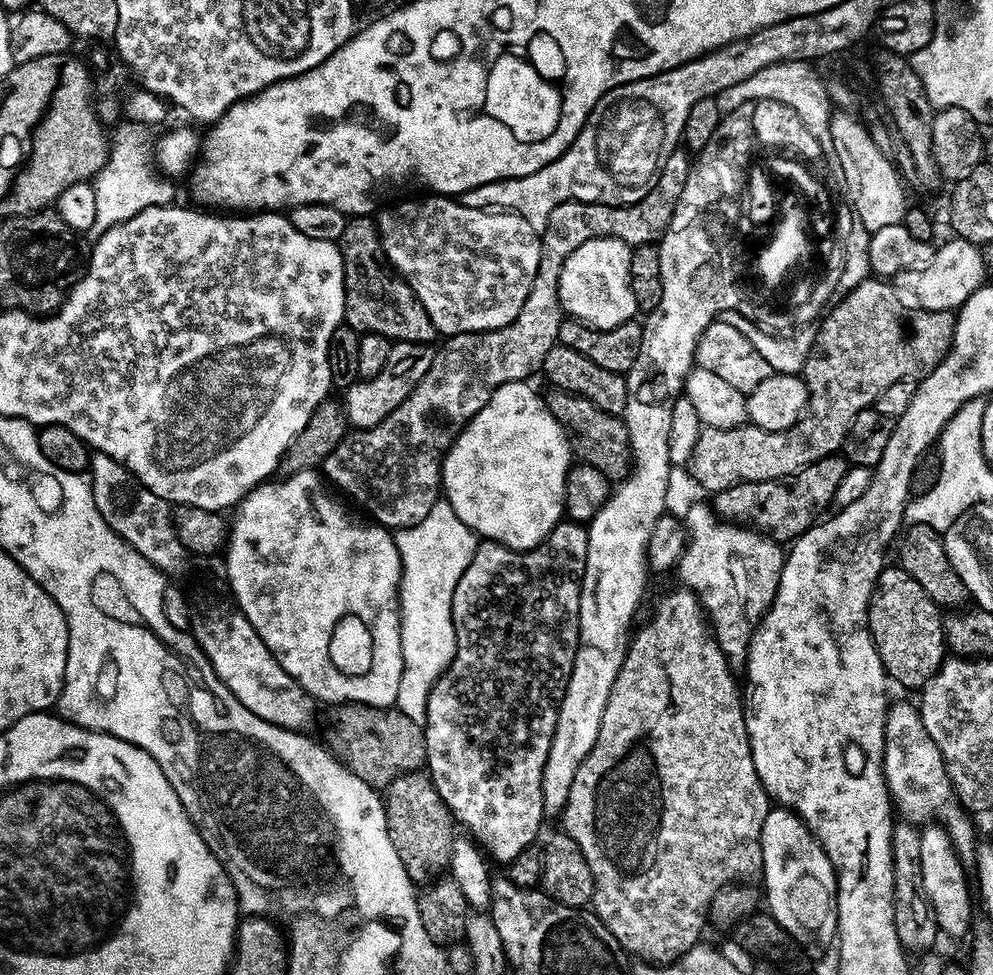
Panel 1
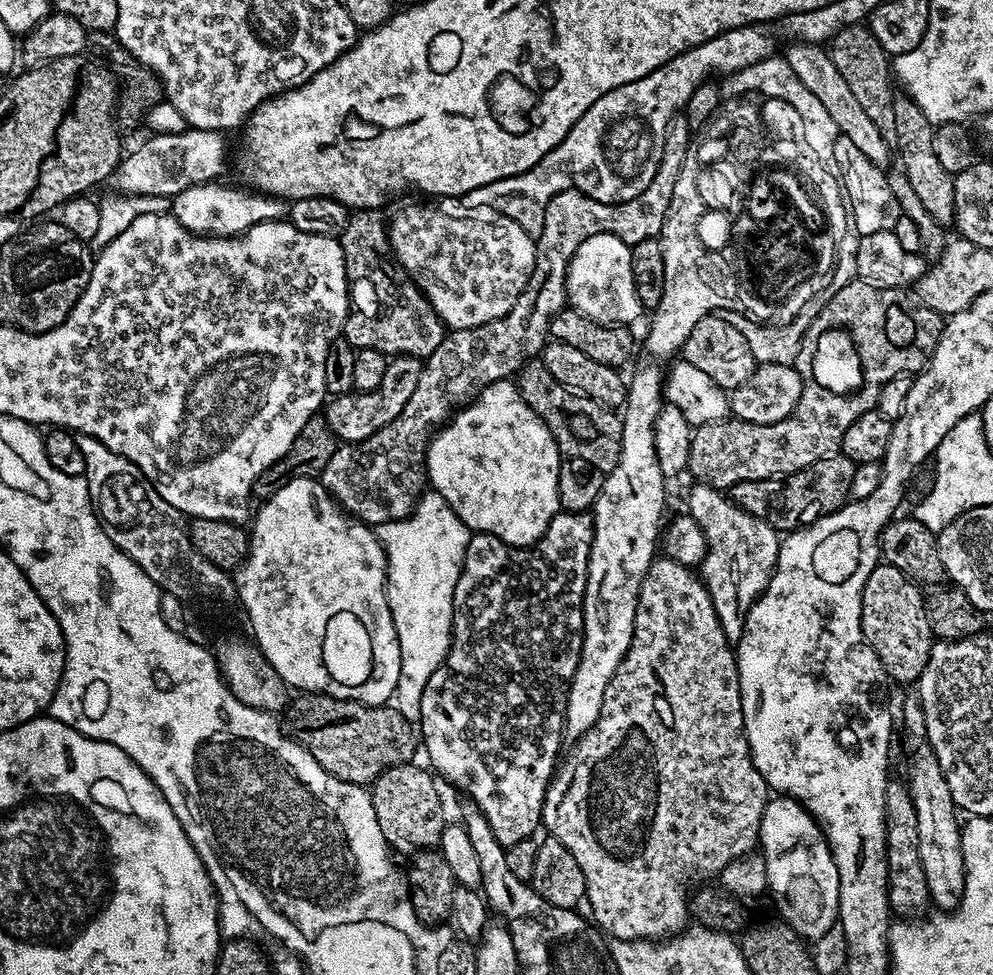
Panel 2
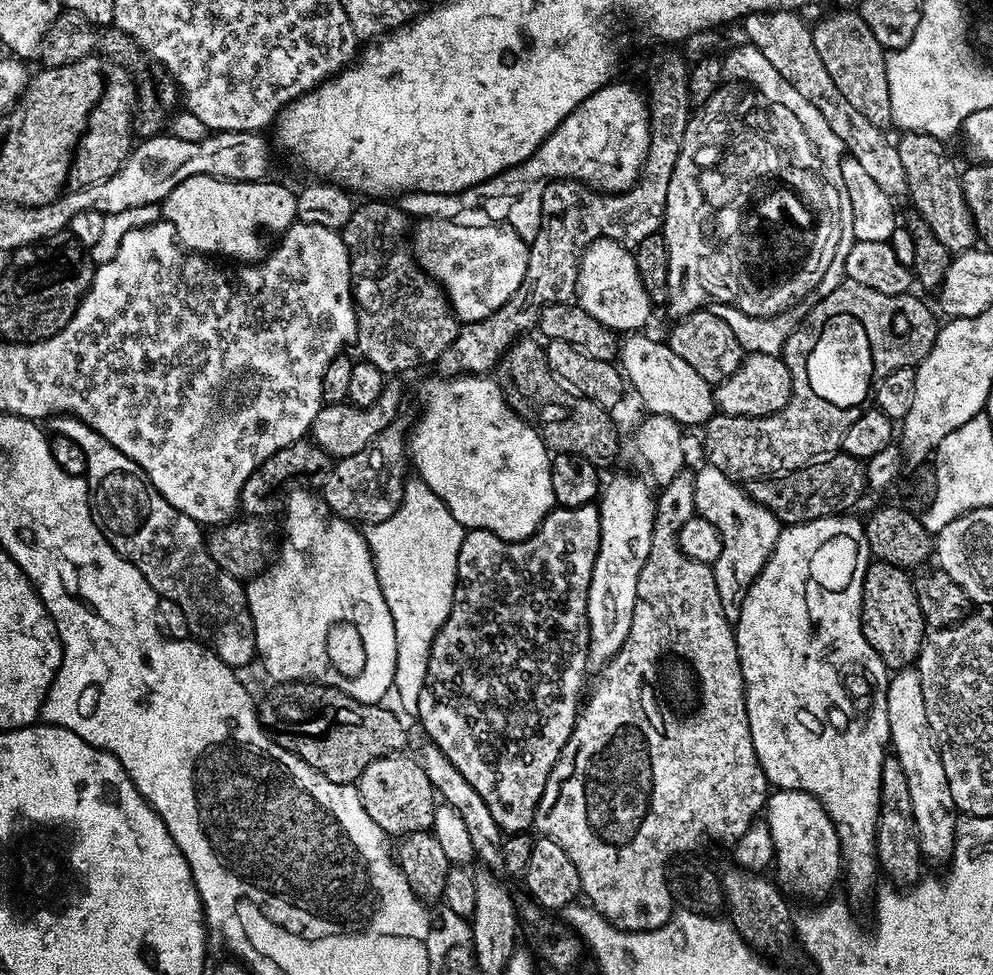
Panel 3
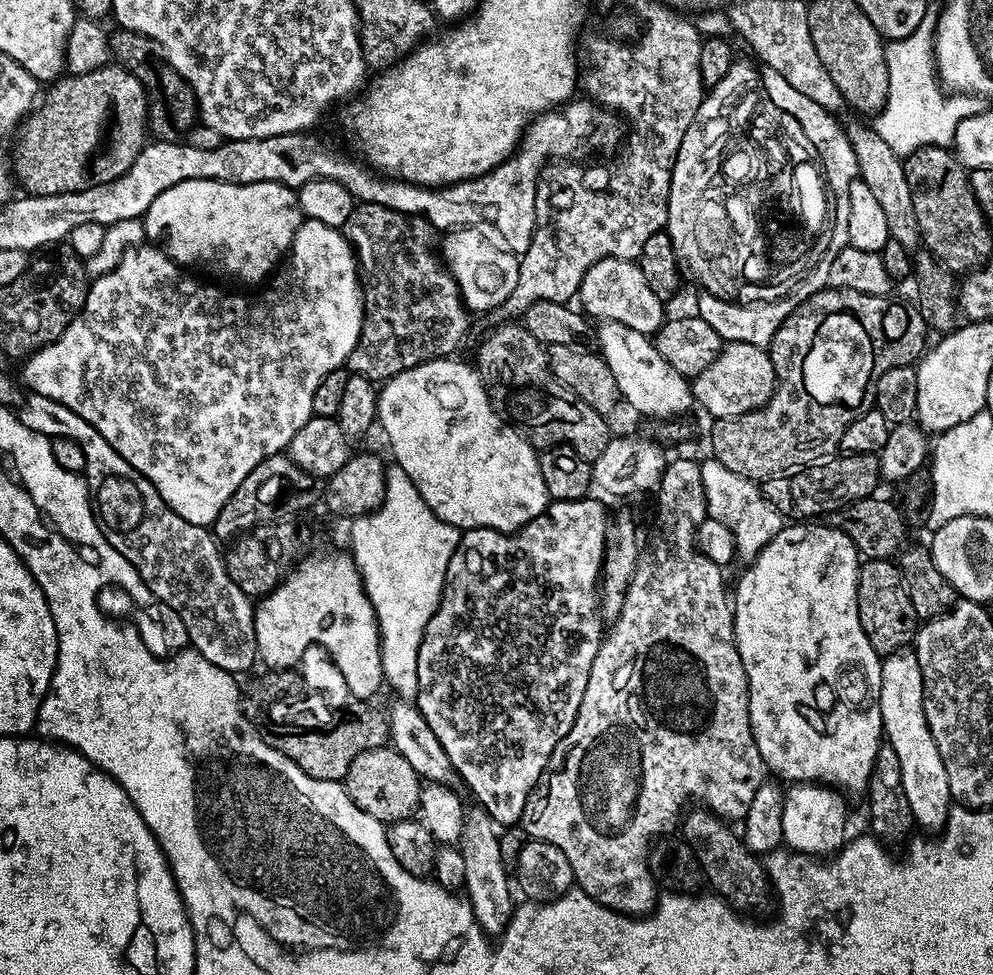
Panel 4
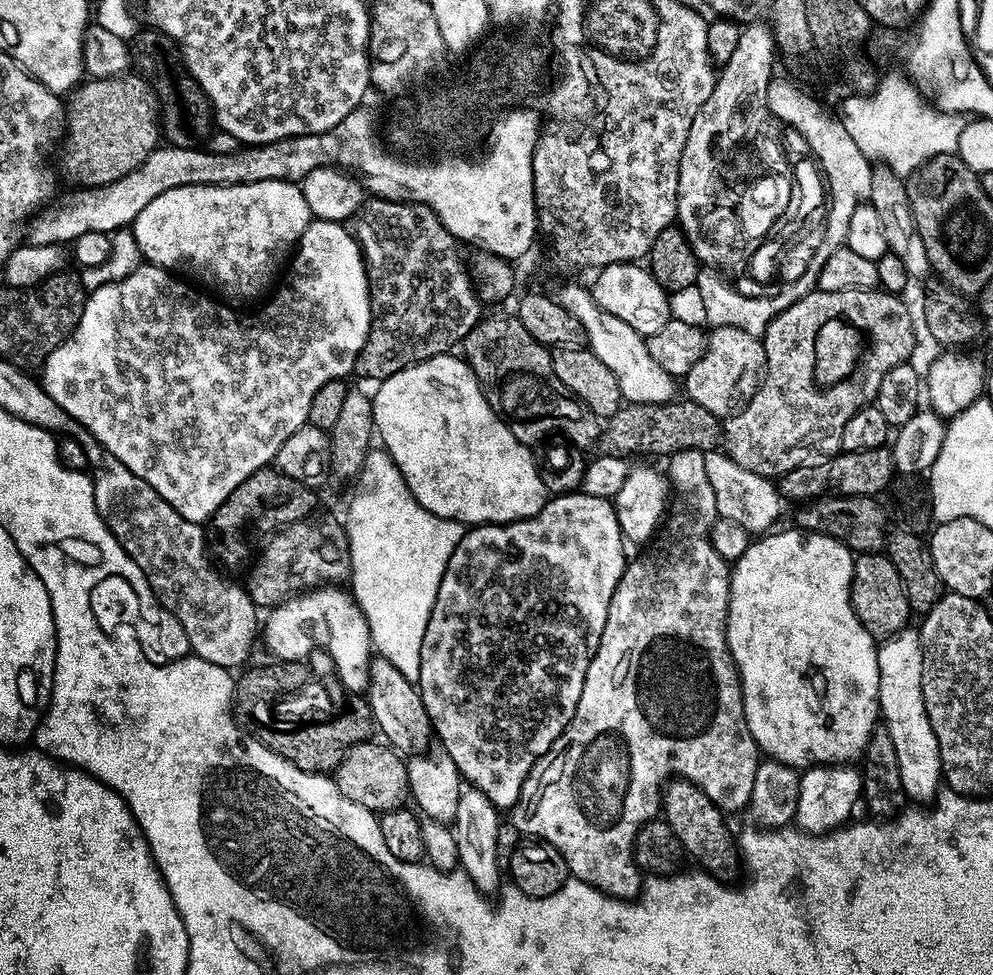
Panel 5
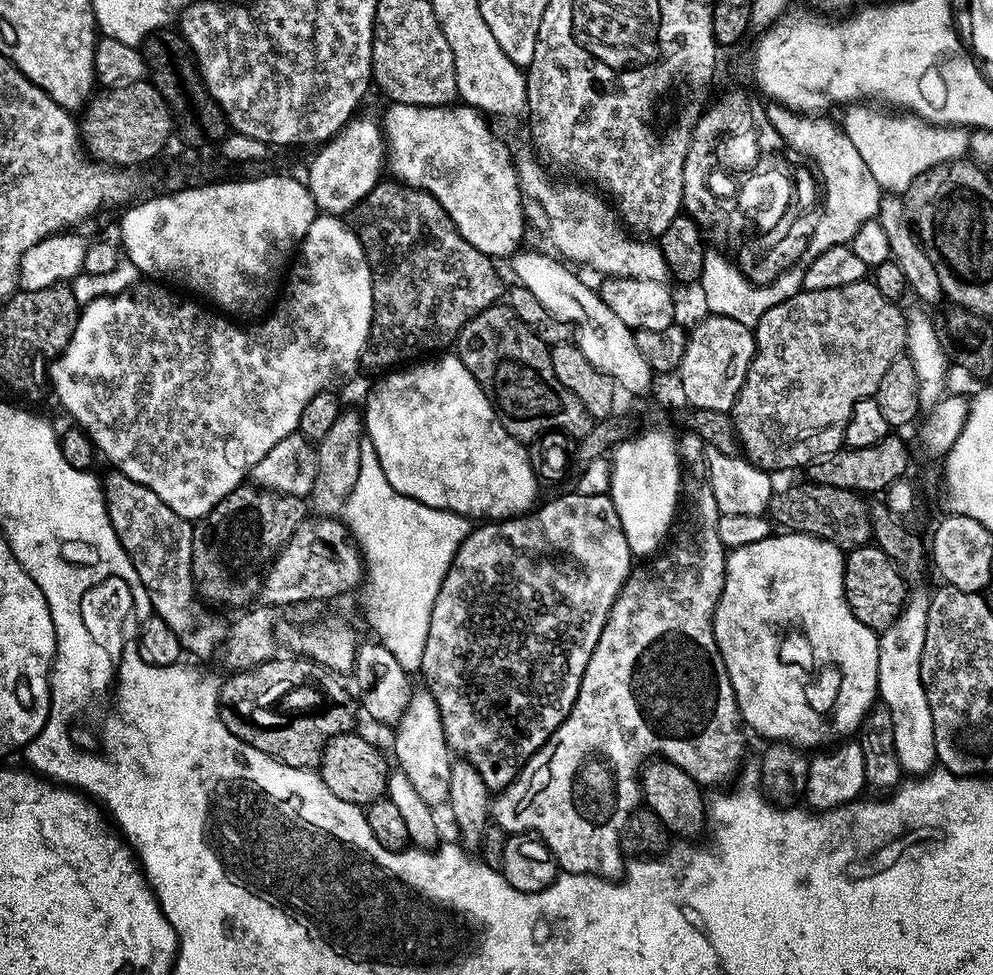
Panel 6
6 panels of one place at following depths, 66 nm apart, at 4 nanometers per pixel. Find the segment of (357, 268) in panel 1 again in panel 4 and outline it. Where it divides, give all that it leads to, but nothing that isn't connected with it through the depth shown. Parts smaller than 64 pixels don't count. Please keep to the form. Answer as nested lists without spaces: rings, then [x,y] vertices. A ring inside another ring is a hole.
[[[357,203],[352,209],[350,218],[344,223],[343,231],[346,233],[346,239],[354,249],[354,255],[358,261],[358,275],[360,277],[360,286],[364,298],[364,325],[360,331],[360,340],[356,344],[356,349],[350,354],[346,365],[349,373],[357,376],[365,376],[373,382],[387,382],[393,376],[402,374],[419,364],[425,364],[428,360],[438,360],[448,358],[453,355],[452,352],[460,344],[460,339],[468,332],[468,319],[470,313],[464,306],[464,300],[460,297],[458,282],[448,272],[448,267],[444,265],[443,259],[438,255],[438,232],[432,227],[432,223],[424,216],[411,216],[398,210],[390,210],[386,206],[377,204]]]

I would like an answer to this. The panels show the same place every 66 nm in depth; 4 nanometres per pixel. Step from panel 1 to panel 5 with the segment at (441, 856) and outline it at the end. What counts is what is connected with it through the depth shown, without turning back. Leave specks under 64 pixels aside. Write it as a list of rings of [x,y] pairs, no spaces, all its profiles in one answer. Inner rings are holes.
[[[372,743],[355,744],[350,748],[337,766],[334,779],[338,790],[342,790],[342,794],[346,794],[350,802],[358,802],[358,806],[366,806],[371,812],[379,814],[399,808],[405,803],[409,795],[408,766],[401,753],[387,743]]]

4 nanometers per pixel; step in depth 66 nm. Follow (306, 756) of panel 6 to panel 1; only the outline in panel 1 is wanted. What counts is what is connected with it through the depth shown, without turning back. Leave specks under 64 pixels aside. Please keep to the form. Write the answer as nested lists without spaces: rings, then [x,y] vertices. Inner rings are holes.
[[[337,704],[331,709],[332,725],[328,728],[328,740],[331,751],[345,768],[349,768],[355,776],[362,778],[373,790],[387,789],[399,776],[407,772],[419,772],[426,764],[426,738],[423,727],[415,724],[399,708],[375,708],[369,704]]]

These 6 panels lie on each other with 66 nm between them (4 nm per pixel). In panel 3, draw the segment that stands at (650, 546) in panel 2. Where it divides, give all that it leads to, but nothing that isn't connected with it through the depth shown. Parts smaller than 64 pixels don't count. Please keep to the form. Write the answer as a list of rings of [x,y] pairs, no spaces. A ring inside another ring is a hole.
[[[636,476],[614,477],[609,484],[607,481],[603,485],[598,497],[600,545],[588,591],[588,662],[596,670],[603,668],[618,650],[622,650],[622,642],[626,642],[626,634],[630,634],[638,574],[642,574],[646,554],[650,554],[656,502],[653,489]]]

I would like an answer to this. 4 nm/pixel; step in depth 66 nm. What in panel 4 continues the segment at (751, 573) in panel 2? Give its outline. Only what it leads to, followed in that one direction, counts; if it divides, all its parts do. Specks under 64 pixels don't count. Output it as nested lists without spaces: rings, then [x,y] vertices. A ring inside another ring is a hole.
[[[714,458],[703,461],[700,469],[702,486],[706,490],[708,516],[722,522],[734,534],[736,555],[740,560],[755,560],[756,555],[785,528],[785,517],[768,501],[757,481],[747,480],[742,474],[734,474],[734,470],[726,470],[726,466]]]

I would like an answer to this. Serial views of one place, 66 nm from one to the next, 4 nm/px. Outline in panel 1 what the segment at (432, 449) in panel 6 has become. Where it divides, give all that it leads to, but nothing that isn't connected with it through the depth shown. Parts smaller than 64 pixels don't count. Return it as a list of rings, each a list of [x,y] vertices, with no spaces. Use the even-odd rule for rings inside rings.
[[[511,380],[502,386],[498,386],[498,390],[492,392],[490,402],[486,402],[486,406],[482,410],[478,410],[478,414],[474,414],[474,418],[458,434],[456,441],[444,453],[442,461],[442,492],[448,504],[454,506],[454,514],[458,514],[458,518],[462,518],[462,522],[466,522],[468,529],[476,533],[477,537],[484,540],[494,540],[496,543],[504,544],[507,548],[514,548],[518,552],[539,546],[554,530],[554,526],[561,523],[562,517],[565,515],[566,478],[568,477],[568,469],[574,463],[574,453],[568,433],[554,418],[554,414],[548,408],[547,399],[543,395],[539,396],[530,385],[531,383],[523,380]]]

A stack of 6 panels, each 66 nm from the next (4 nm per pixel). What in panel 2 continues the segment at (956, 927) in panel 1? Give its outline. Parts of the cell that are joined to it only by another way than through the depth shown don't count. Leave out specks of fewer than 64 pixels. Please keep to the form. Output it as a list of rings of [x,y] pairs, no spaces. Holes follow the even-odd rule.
[[[912,698],[904,704],[904,732],[908,735],[908,748],[912,751],[912,757],[908,760],[908,776],[906,775],[908,791],[912,794],[914,810],[918,810],[918,851],[922,857],[922,870],[926,874],[926,886],[928,887],[928,899],[940,910],[955,910],[960,907],[960,899],[964,897],[964,859],[962,858],[962,846],[960,845],[961,821],[956,821],[958,809],[950,794],[950,787],[943,777],[942,768],[938,758],[928,745],[926,736],[926,722],[922,714],[922,706],[919,699]]]

